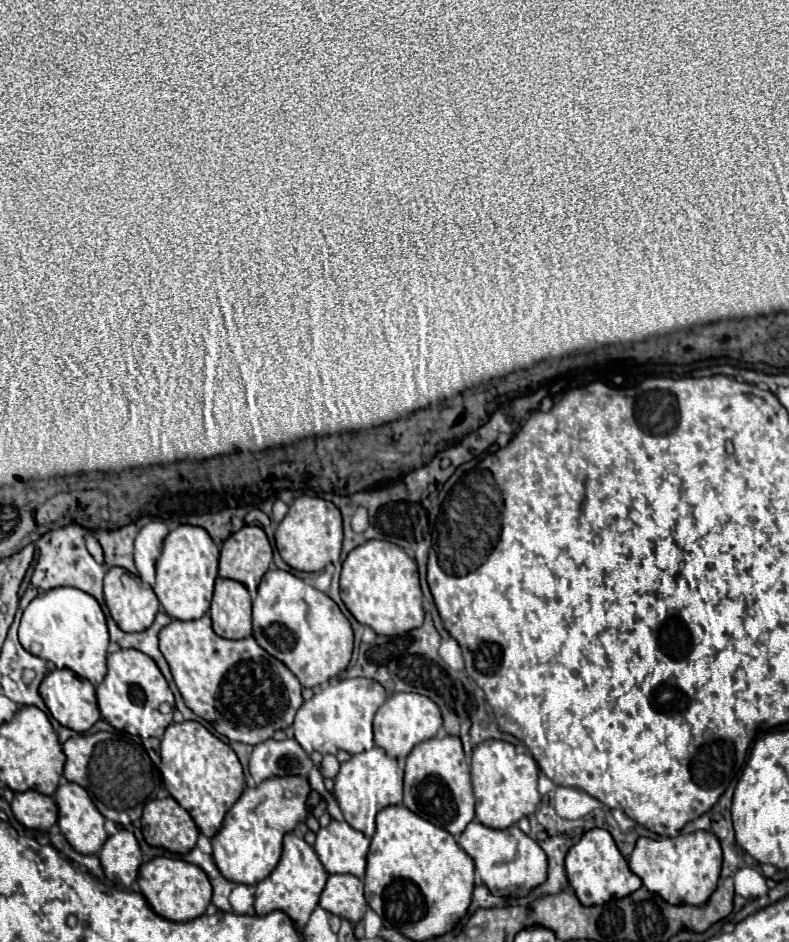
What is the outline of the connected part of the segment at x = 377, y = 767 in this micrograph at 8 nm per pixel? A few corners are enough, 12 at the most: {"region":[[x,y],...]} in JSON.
{"region":[[381,748],[351,756],[335,778],[345,822],[367,838],[403,800],[403,770]]}

